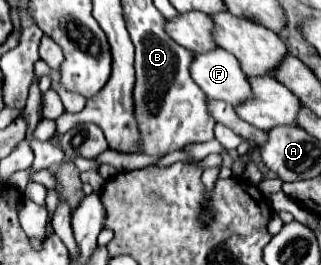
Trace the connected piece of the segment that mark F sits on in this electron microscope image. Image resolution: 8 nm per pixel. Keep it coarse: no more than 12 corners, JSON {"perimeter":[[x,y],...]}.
{"perimeter":[[195,55],[191,75],[209,99],[253,99],[237,57]]}

